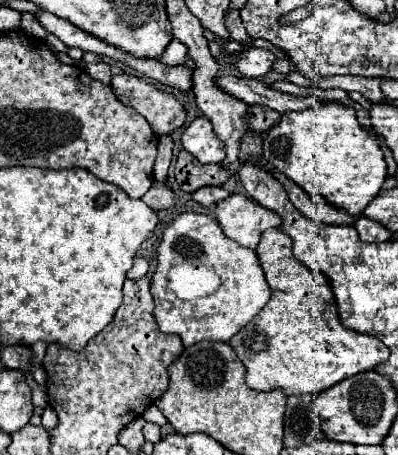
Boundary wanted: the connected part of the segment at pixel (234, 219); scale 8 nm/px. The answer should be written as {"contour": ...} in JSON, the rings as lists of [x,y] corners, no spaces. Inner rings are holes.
{"contour":[[[232,194],[218,202],[216,218],[228,238],[252,250],[258,246],[260,234],[266,228],[278,228],[282,224],[280,216],[242,194]]]}

